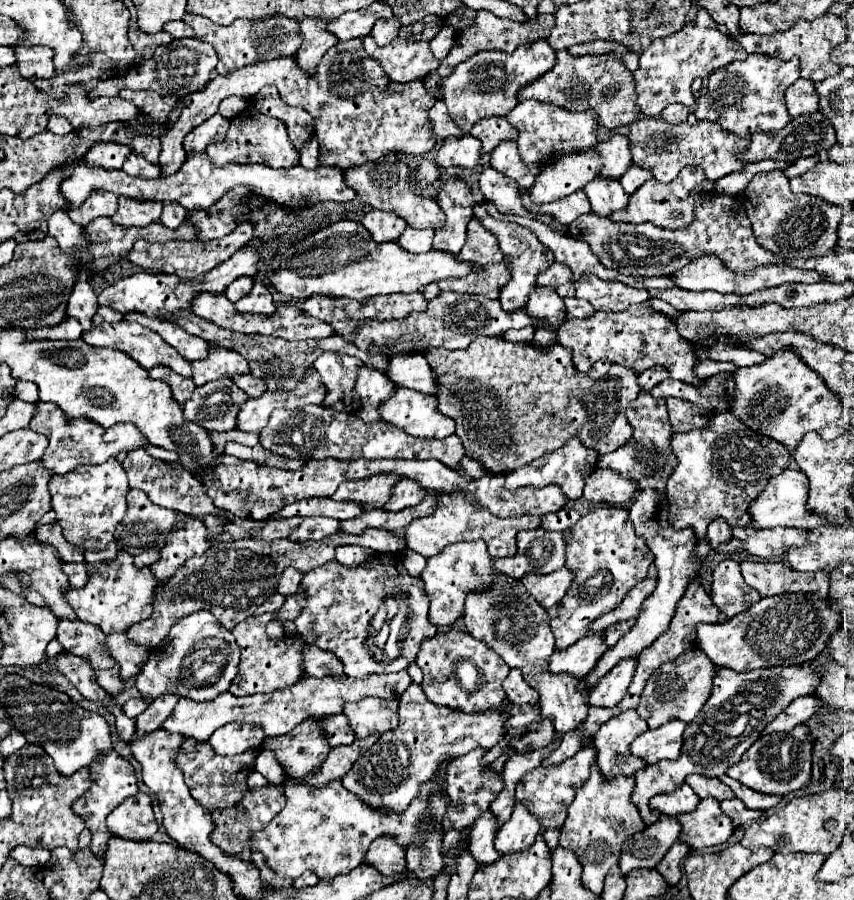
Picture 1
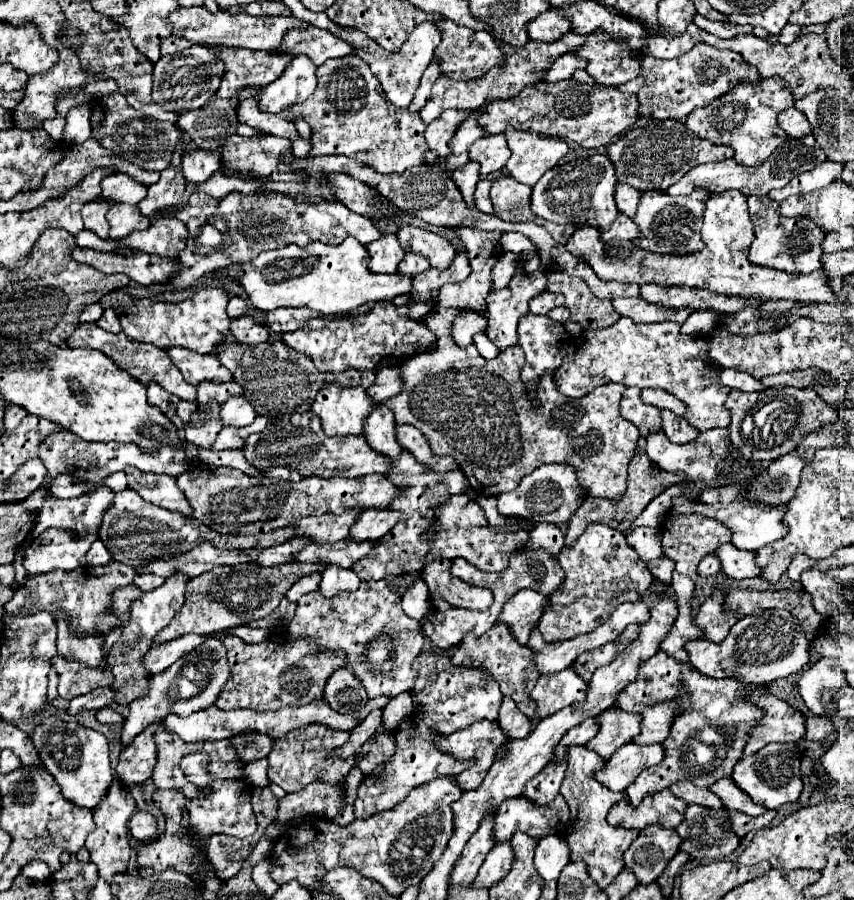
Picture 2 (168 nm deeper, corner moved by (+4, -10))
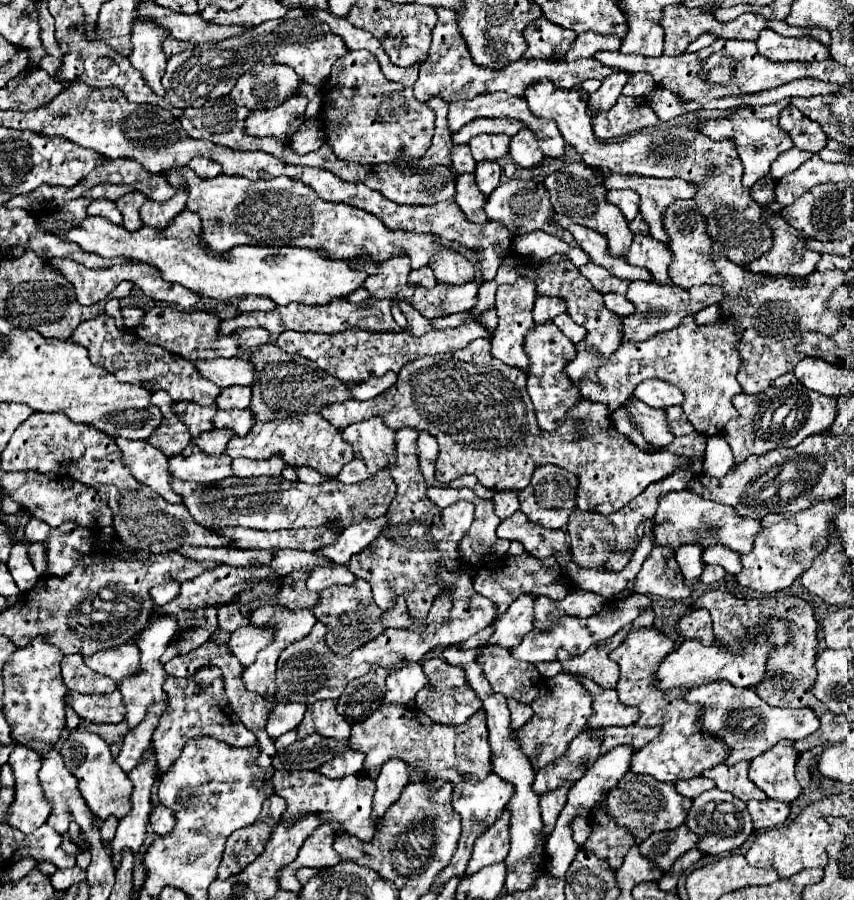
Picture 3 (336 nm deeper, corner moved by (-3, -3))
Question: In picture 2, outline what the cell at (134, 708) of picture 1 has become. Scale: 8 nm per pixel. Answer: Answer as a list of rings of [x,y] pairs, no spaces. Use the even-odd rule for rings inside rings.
[[[99,708],[97,710],[97,720],[101,722],[101,724],[123,724],[123,716],[121,714],[117,714],[117,712],[113,712],[111,708]]]

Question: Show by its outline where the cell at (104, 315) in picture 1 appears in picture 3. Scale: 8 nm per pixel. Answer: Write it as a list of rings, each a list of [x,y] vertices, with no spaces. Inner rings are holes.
[[[122,307],[120,313],[122,313],[122,321],[124,321],[126,329],[132,329],[134,325],[138,325],[138,321],[142,317],[142,311],[136,307]]]

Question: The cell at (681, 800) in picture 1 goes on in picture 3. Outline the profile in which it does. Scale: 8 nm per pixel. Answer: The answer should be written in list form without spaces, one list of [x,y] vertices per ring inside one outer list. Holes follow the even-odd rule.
[[[628,771],[620,785],[608,793],[608,811],[616,819],[618,825],[626,825],[630,833],[636,837],[636,841],[644,841],[650,833],[664,831],[664,829],[676,829],[684,823],[688,811],[690,811],[692,799],[686,799],[684,795],[676,793],[674,783],[656,781],[652,775],[636,775]]]

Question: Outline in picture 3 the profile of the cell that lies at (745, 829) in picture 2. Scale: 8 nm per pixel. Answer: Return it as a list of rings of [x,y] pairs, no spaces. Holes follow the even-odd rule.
[[[774,799],[748,801],[748,811],[752,817],[754,829],[762,831],[762,829],[774,829],[774,827],[784,825],[790,813],[790,805],[774,801]]]

